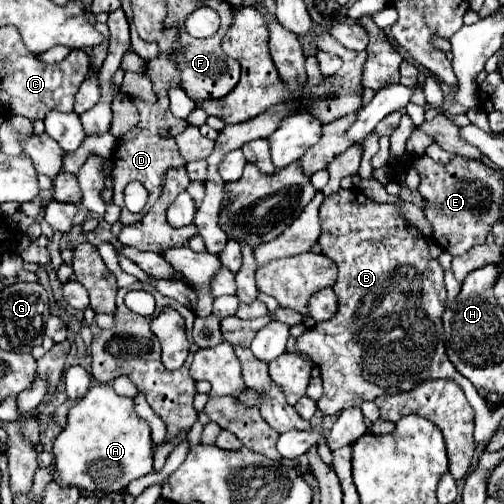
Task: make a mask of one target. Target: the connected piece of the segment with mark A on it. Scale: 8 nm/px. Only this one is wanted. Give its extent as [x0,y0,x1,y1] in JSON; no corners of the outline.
[54,385,152,495]

